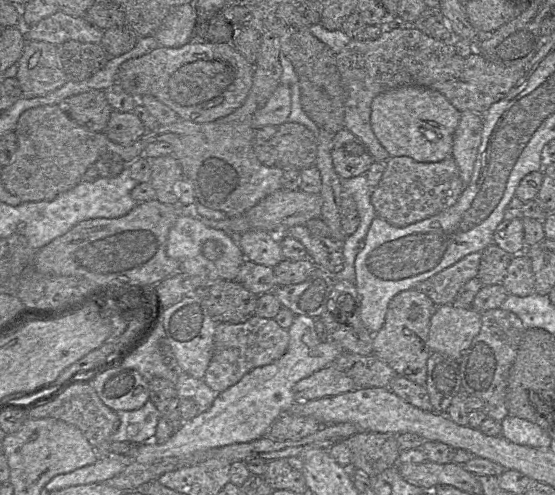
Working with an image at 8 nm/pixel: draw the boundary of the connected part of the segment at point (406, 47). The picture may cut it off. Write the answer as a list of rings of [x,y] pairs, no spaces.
[[[416,28],[384,30],[374,40],[351,39],[336,54],[336,63],[344,90],[345,129],[365,143],[377,162],[387,162],[390,158],[370,122],[372,101],[380,93],[402,86],[426,87],[443,94],[460,112],[470,110],[484,114],[525,75],[525,68],[495,64],[476,50],[468,57],[461,57],[452,43],[436,40]]]

